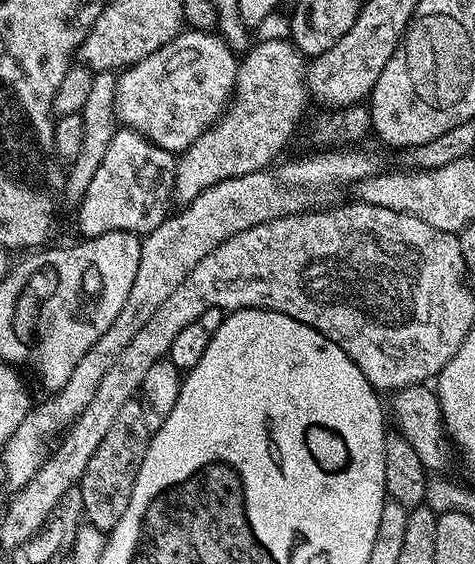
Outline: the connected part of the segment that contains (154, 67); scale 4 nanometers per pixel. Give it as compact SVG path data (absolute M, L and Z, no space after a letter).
M183 31L179 33L177 37L173 37L168 44L161 45L155 53L148 55L143 61L137 61L135 65L121 70L120 76L118 77L118 86L116 87L116 99L114 100L115 118L117 118L125 128L135 129L141 137L147 137L153 145L159 145L162 149L167 149L169 153L179 155L185 152L192 143L196 142L202 133L214 125L216 120L226 112L227 106L230 104L235 92L234 84L237 81L239 62L239 58L236 56L234 50L229 49L225 41L213 32Z

